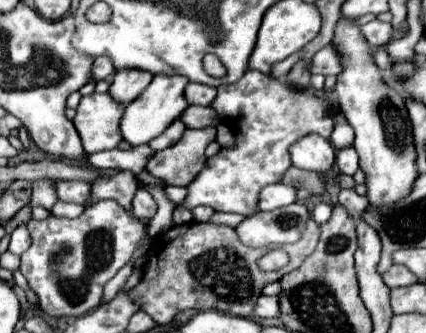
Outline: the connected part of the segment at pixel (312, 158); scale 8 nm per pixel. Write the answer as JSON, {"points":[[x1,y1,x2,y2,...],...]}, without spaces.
{"points":[[307,134,299,138,291,148,291,162,305,170,315,170,325,174,335,162,335,150,329,140,319,134]]}

